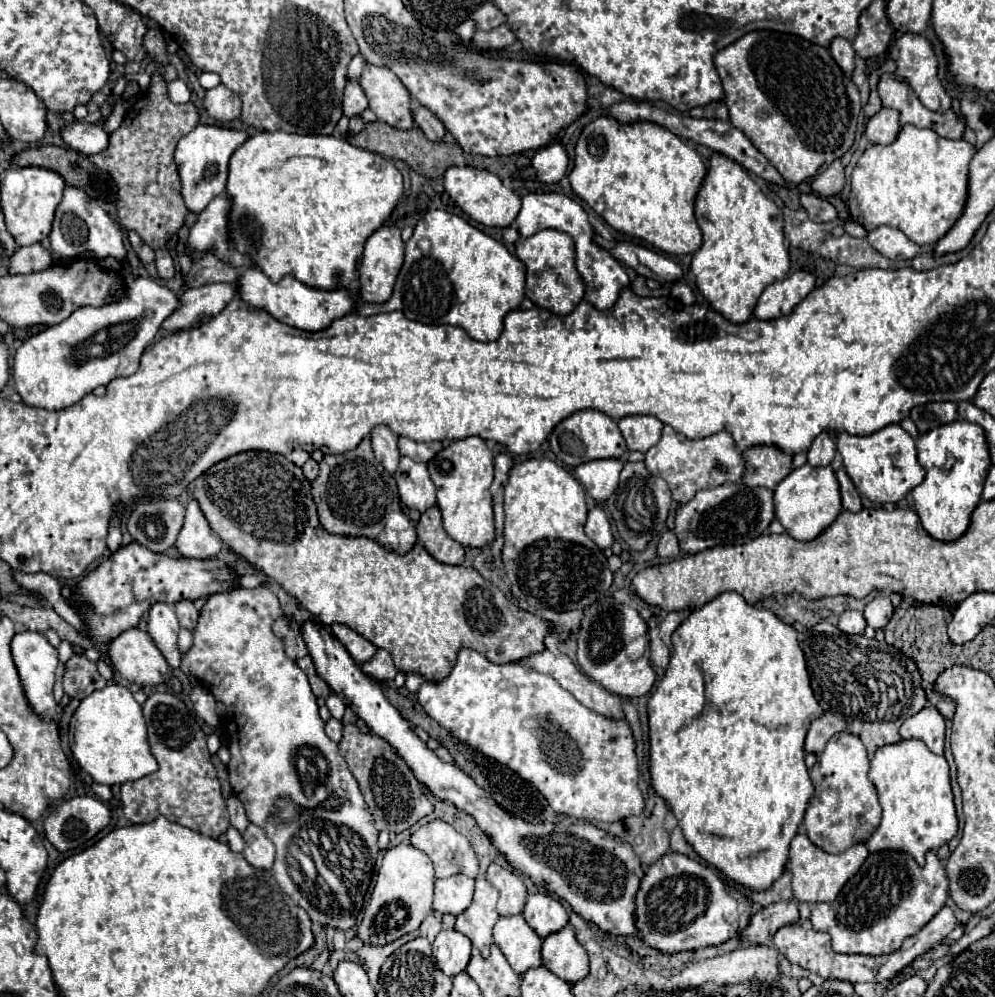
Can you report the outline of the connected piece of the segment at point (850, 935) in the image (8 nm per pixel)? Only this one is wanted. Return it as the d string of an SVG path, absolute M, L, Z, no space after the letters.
M933 851L927 853L923 867L919 867L907 853L871 853L835 901L815 903L811 907L811 923L815 931L831 935L835 953L885 955L897 951L903 939L915 935L943 909L947 889L945 869Z

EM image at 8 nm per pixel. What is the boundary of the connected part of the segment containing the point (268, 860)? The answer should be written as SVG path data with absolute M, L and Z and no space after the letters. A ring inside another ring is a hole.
M249 825L247 831L243 833L243 839L245 839L245 851L243 851L245 861L249 861L249 865L257 869L269 871L275 861L275 847L265 837L265 833L257 825Z

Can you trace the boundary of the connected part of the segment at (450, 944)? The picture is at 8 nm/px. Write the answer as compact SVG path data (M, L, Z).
M455 929L441 931L433 943L433 957L437 959L435 965L449 977L455 977L457 973L465 971L471 961L471 951L471 941Z

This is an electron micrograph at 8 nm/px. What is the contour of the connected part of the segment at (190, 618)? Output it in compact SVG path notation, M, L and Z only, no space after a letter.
M181 601L175 605L175 613L179 617L179 623L181 627L193 631L197 627L197 617L199 617L199 611L195 609L195 605L191 601Z

